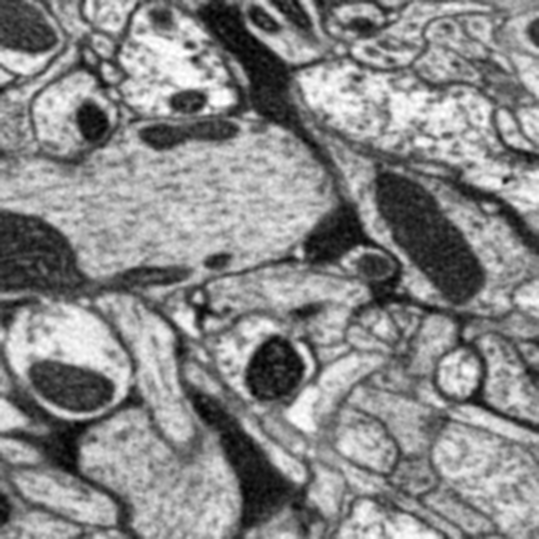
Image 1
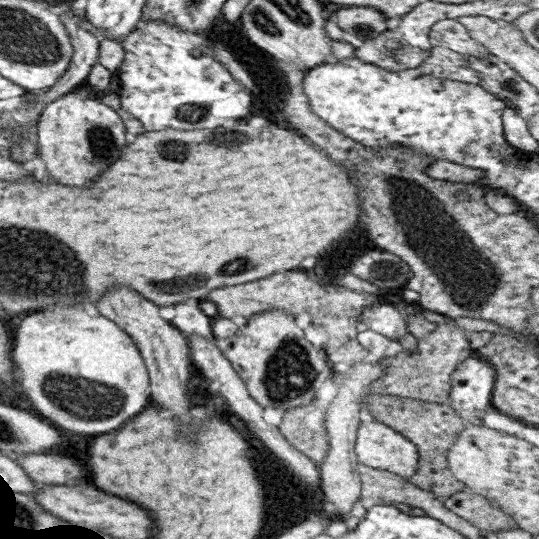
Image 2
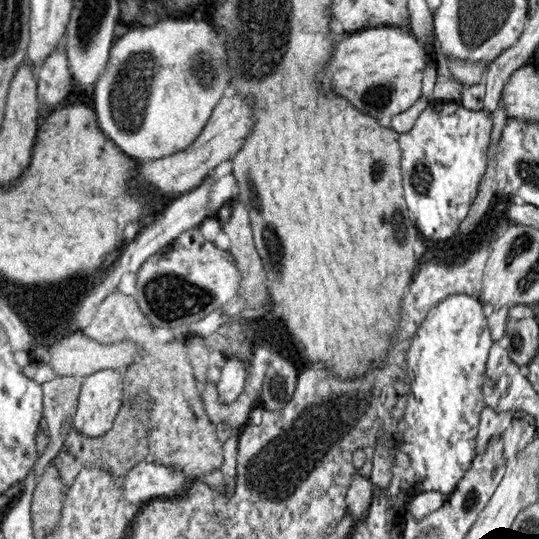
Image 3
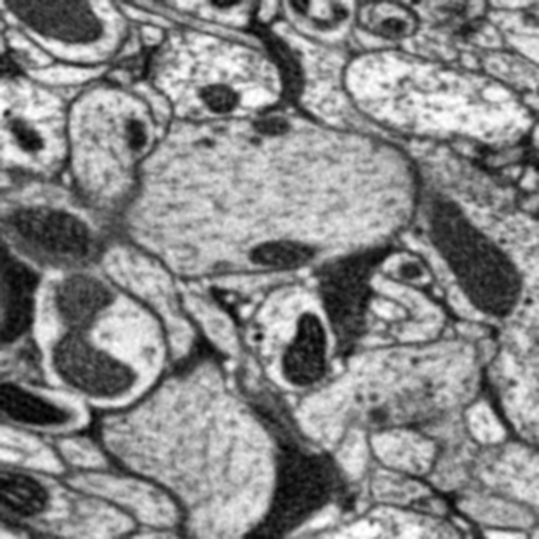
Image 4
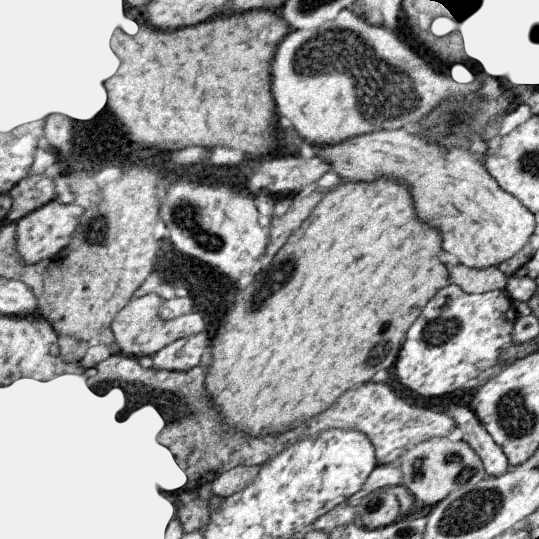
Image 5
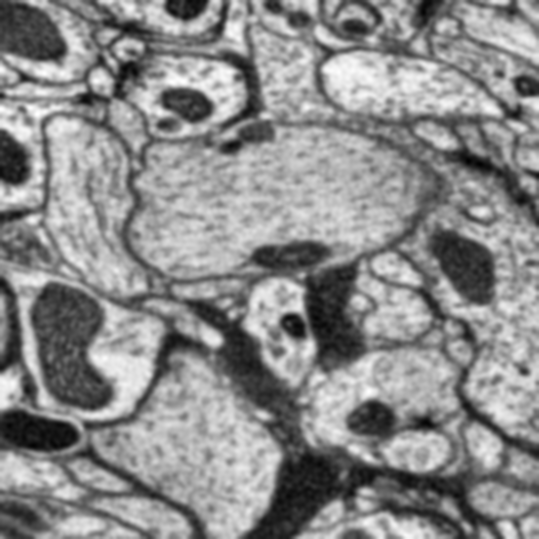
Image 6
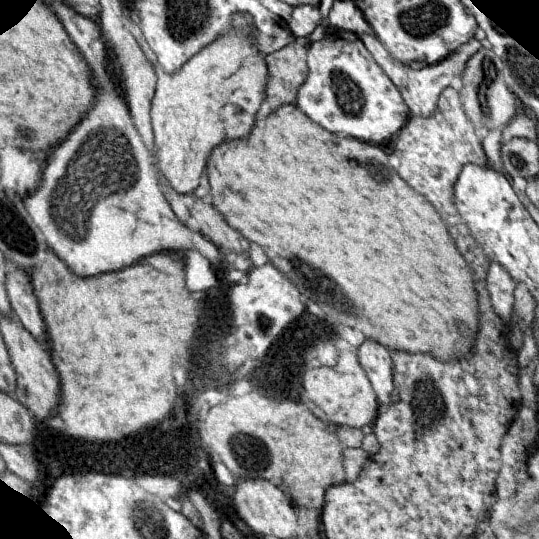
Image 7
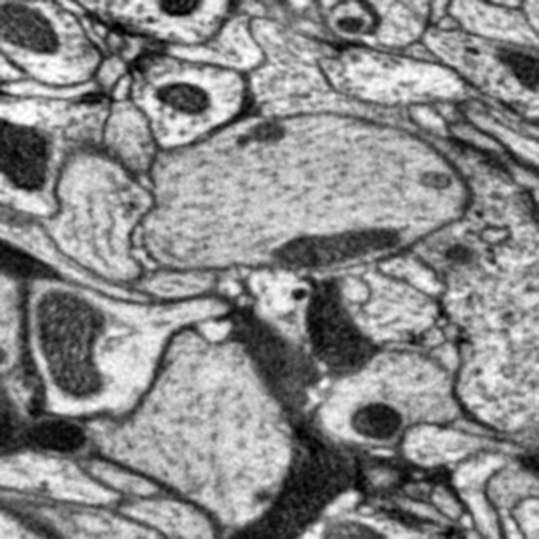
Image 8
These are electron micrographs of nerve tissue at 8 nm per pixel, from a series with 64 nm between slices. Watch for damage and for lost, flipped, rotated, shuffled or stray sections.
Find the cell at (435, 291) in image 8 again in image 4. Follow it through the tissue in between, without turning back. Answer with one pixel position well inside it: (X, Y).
(403, 266)

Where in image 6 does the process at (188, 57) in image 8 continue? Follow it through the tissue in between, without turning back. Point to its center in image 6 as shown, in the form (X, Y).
(232, 42)

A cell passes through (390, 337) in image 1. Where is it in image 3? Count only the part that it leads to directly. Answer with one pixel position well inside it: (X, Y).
(233, 373)

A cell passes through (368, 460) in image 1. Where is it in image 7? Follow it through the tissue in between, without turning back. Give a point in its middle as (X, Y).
(261, 504)

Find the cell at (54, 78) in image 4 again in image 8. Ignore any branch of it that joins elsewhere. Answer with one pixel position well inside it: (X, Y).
(28, 88)

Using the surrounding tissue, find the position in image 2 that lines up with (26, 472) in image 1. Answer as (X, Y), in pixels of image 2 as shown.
(42, 487)

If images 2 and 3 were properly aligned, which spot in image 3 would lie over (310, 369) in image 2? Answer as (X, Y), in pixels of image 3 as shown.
(173, 317)

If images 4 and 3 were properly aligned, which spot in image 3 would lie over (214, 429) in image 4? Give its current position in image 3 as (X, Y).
(93, 217)

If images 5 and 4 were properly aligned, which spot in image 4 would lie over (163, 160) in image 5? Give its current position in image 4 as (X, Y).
(282, 414)

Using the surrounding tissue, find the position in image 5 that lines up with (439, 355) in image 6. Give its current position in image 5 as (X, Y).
(88, 324)

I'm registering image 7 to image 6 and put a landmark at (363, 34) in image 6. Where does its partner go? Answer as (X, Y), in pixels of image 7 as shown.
(518, 174)

